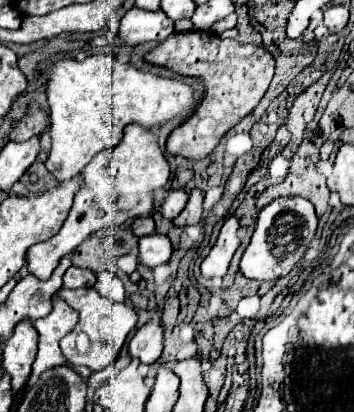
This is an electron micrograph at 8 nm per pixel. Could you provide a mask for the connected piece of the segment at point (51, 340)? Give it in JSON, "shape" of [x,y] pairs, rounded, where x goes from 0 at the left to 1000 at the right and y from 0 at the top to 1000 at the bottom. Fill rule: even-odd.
{"shape":[[[155,723],[144,762],[127,772],[105,772],[105,782],[93,782],[93,791],[110,806],[110,854],[90,883],[88,917],[73,934],[71,956],[93,937],[93,927],[105,927],[116,903],[150,888],[189,883],[167,850],[167,825],[195,806],[195,796],[212,791],[212,777],[218,757],[195,738],[172,733],[172,723]]]}

